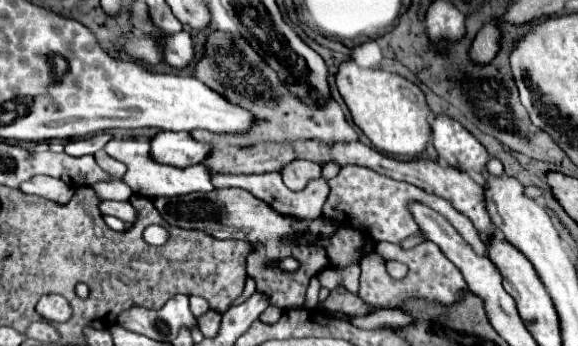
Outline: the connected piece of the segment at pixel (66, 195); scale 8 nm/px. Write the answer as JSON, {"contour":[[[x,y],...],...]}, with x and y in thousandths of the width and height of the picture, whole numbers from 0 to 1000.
{"contour":[[[59,512],[52,523],[42,523],[35,535],[35,546],[42,558],[62,558],[76,575],[87,575],[87,581],[104,581],[104,587],[114,587],[125,575],[128,564],[128,546],[121,535],[114,535],[111,523],[100,523],[93,512]]]}

